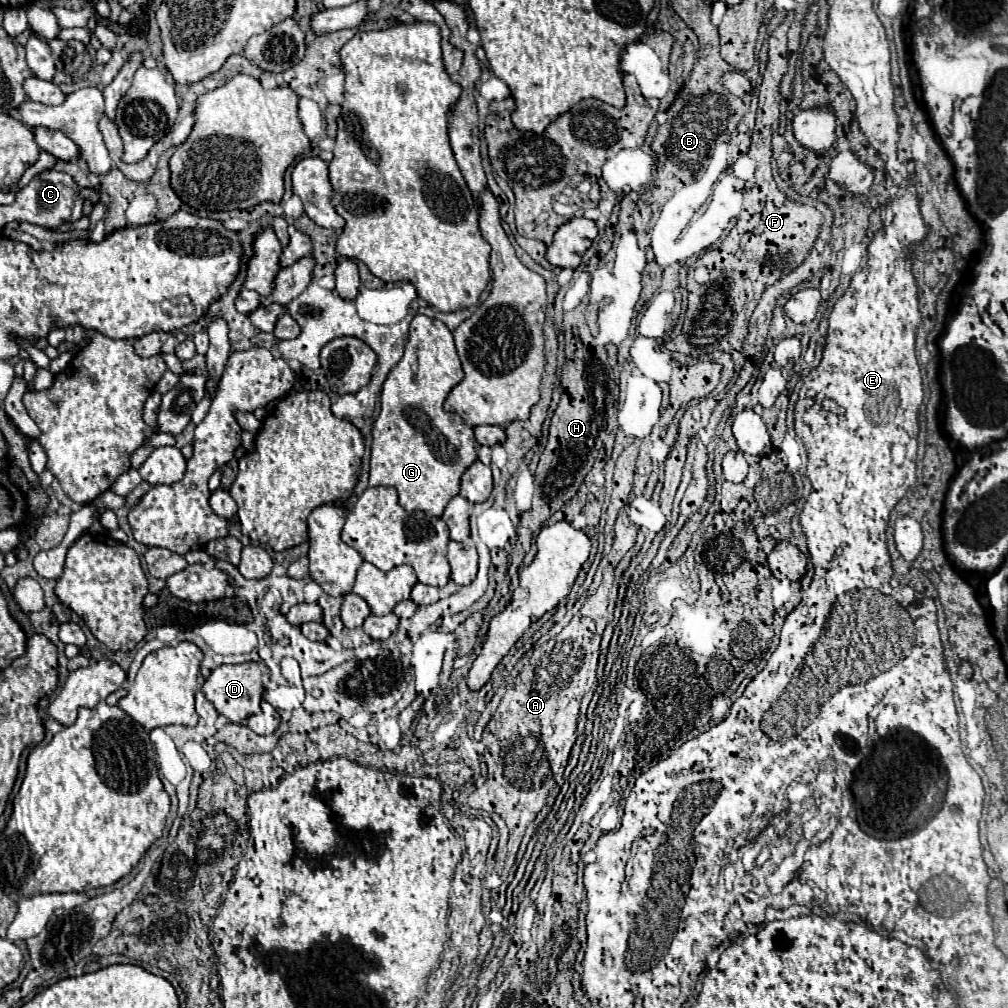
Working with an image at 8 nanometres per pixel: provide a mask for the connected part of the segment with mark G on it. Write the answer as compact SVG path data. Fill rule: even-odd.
M415 315L409 329L409 339L405 345L403 359L389 371L383 391L381 391L381 413L377 421L373 423L371 435L371 471L369 471L369 485L385 485L395 487L399 491L399 501L405 511L423 511L431 517L441 517L447 503L459 493L459 481L467 467L471 467L477 461L477 447L473 429L463 423L463 419L457 413L447 413L443 409L445 397L449 391L463 379L463 369L459 355L455 351L453 335L445 327L445 323Z

